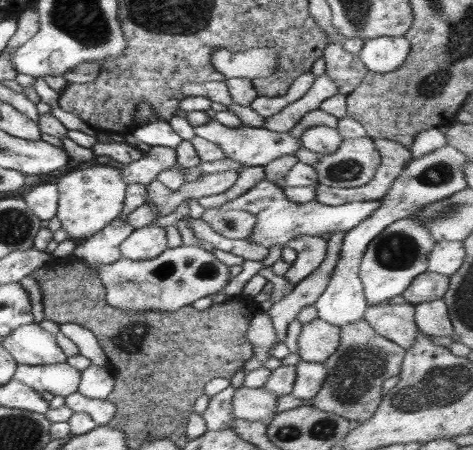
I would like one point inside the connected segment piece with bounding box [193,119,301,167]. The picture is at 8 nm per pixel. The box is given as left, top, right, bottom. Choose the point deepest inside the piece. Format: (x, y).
(249, 146)

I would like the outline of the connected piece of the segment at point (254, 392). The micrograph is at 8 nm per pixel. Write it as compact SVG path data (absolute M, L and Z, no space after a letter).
M264 387L234 390L231 412L234 418L267 422L277 412L278 397Z

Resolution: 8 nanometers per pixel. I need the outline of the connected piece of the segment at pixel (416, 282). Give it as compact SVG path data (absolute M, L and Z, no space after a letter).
M426 270L414 277L401 296L414 306L426 301L443 299L449 282L449 276Z

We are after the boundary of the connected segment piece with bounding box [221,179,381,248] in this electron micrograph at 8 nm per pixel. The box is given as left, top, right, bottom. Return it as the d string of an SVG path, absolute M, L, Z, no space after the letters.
M264 179L242 196L223 204L221 209L238 209L251 212L256 217L256 224L247 239L254 244L261 244L269 248L269 246L275 246L275 244L286 247L287 242L299 234L321 236L325 232L331 234L339 230L347 232L360 224L367 216L370 216L380 205L381 199L354 201L340 206L326 206L326 204L322 204L317 200L296 204L286 198L284 187Z

